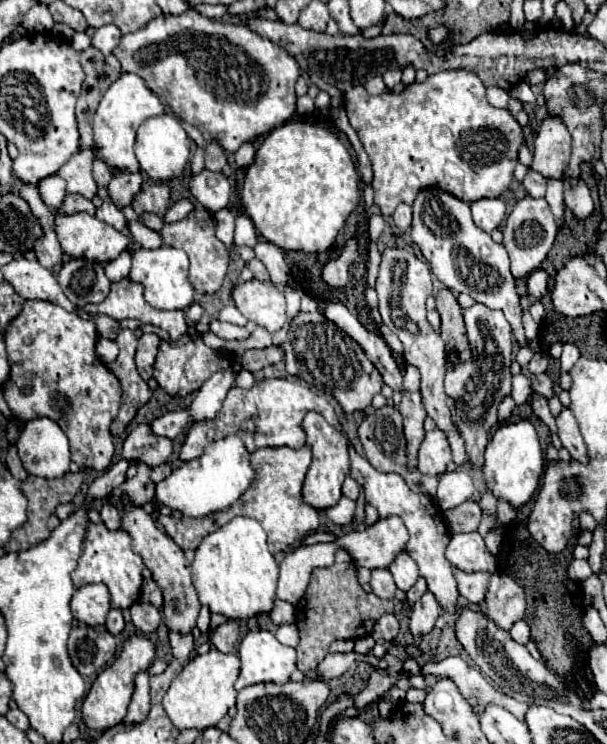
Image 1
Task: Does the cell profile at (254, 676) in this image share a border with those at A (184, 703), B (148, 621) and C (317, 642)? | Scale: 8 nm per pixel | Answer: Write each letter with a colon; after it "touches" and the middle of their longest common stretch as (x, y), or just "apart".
A: touches (238, 673)
B: apart
C: touches (296, 658)

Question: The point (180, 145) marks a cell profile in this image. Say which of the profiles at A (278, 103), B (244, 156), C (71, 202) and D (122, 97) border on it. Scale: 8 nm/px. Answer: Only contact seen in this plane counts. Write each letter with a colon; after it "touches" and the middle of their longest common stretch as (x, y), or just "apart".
A: touches (174, 114)
B: apart
C: apart
D: touches (136, 137)

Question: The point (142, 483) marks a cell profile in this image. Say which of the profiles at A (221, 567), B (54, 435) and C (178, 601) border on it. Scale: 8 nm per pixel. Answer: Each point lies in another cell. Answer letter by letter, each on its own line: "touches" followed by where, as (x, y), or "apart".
A: apart
B: apart
C: touches (130, 498)

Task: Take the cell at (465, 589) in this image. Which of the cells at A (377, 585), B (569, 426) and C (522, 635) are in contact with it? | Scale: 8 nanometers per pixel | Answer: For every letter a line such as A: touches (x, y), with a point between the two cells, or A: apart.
A: apart
B: apart
C: apart

